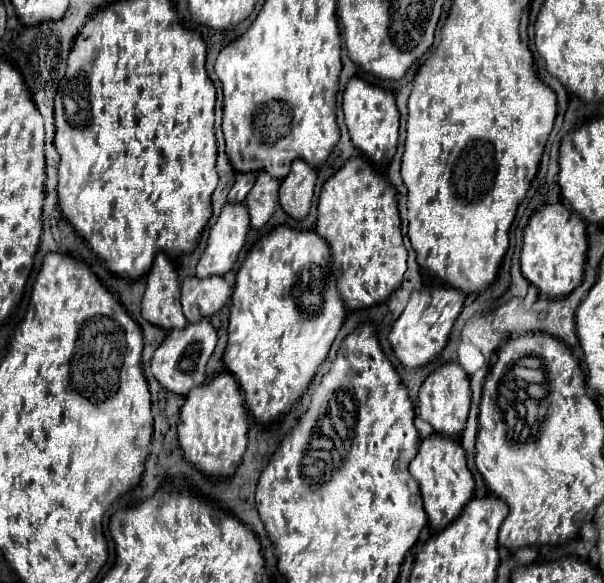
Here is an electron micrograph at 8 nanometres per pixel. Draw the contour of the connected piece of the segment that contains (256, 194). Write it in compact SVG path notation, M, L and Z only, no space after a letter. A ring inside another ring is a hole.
M257 171L257 183L245 199L253 229L261 229L273 215L279 203L279 183L281 181L271 177L267 171Z

